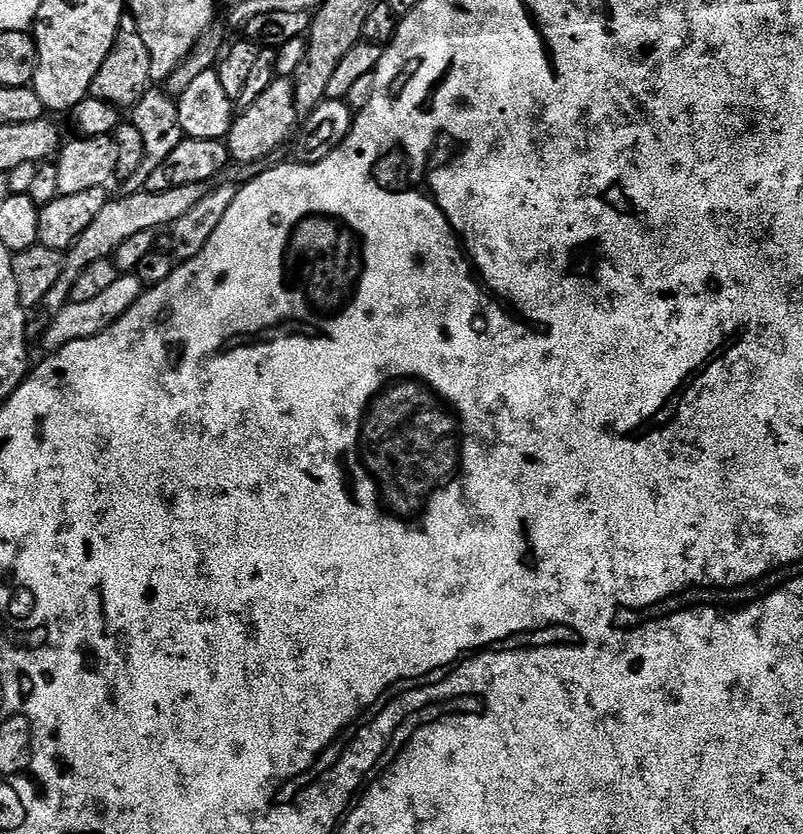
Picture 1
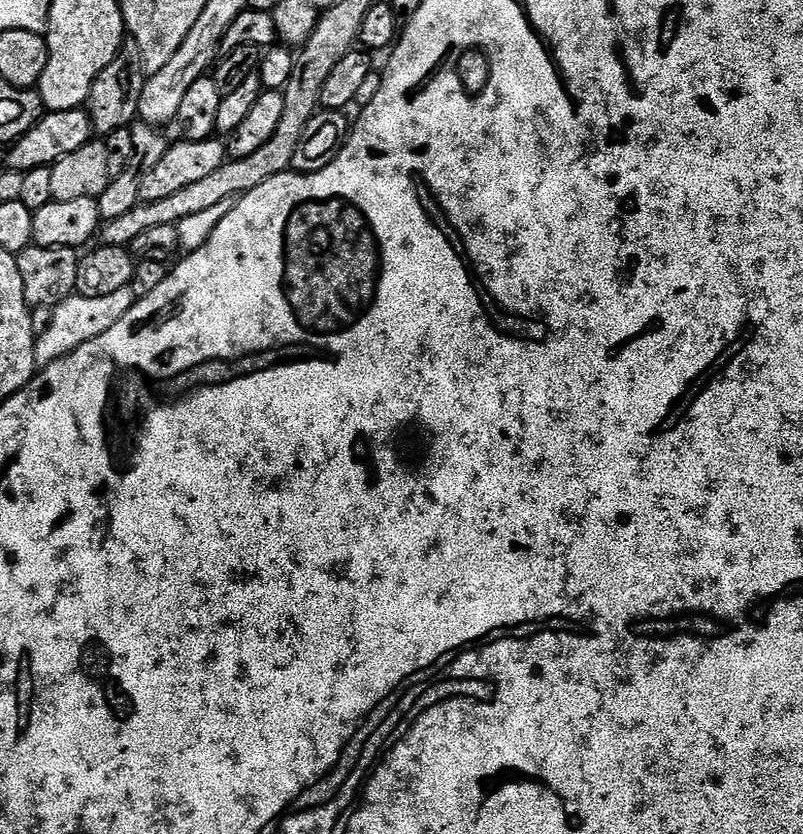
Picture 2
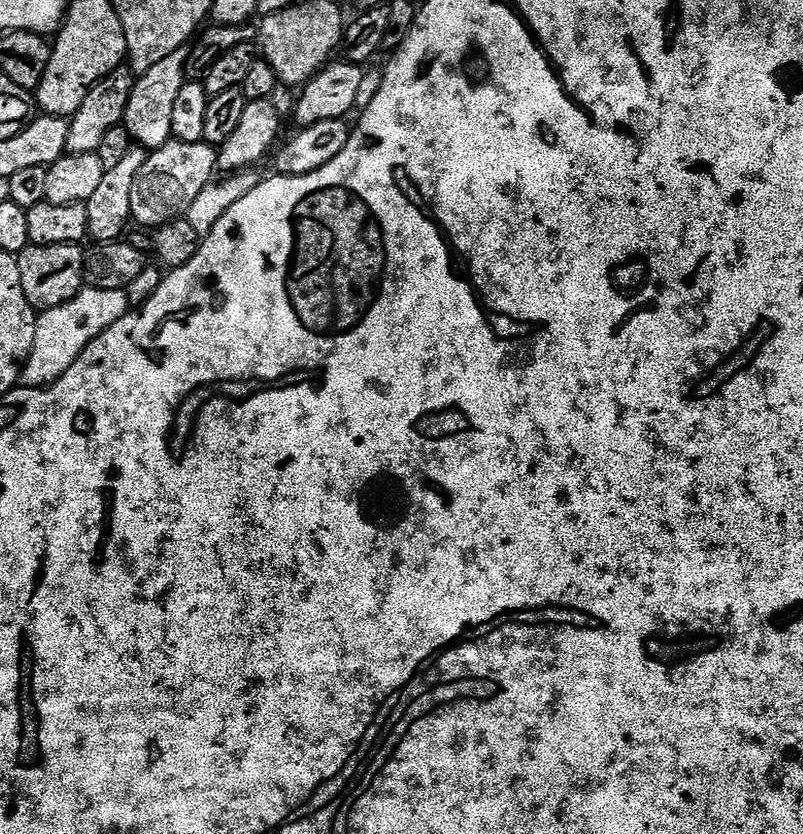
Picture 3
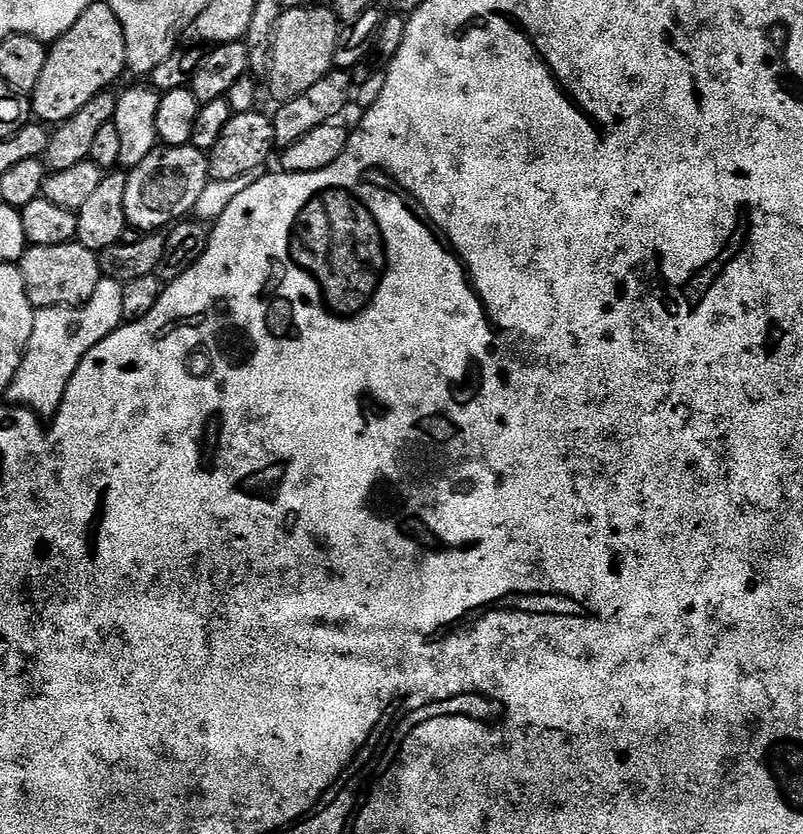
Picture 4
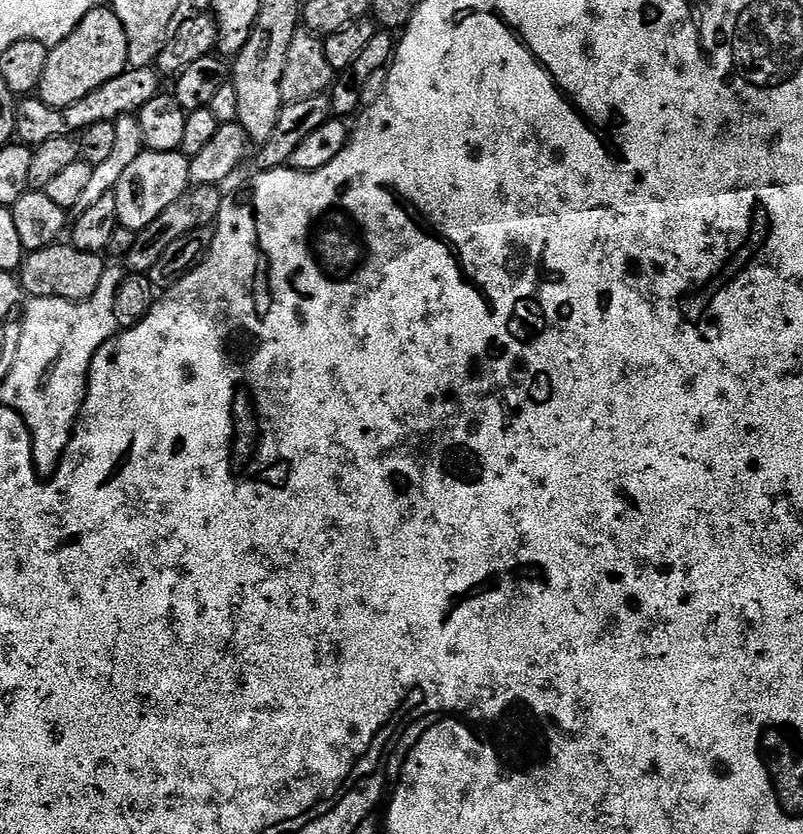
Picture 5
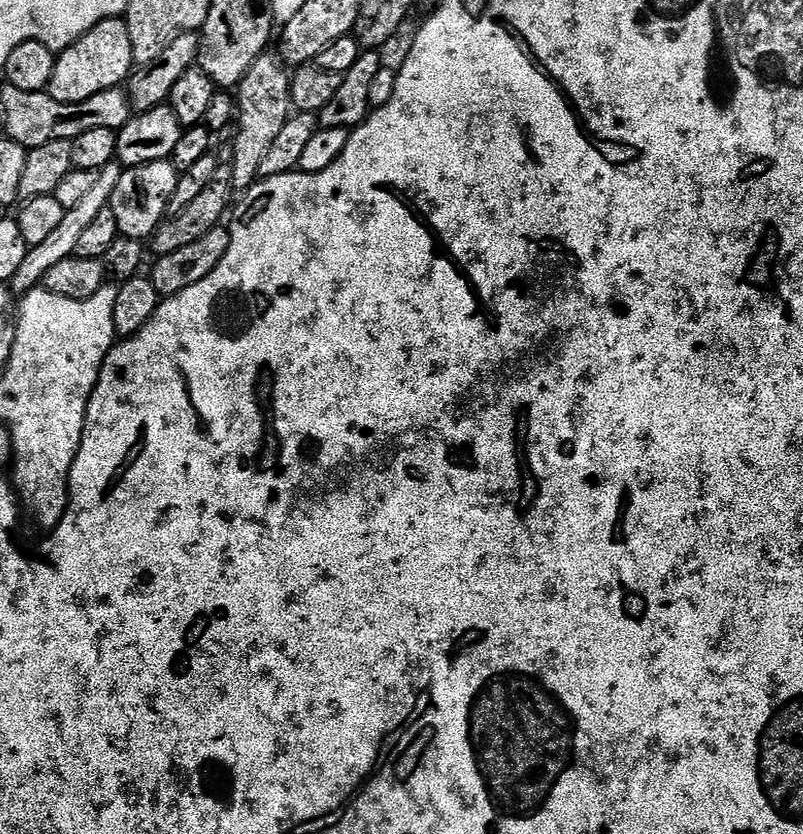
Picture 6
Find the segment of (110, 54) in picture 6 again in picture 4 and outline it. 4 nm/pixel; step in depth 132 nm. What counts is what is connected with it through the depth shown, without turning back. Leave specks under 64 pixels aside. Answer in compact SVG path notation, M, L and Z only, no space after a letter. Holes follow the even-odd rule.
M98 2L94 6L90 6L86 10L86 14L82 14L82 18L78 18L78 22L74 22L74 26L70 26L70 30L66 30L66 34L58 37L48 48L48 57L46 66L42 69L42 78L38 78L38 86L30 93L31 115L33 112L36 115L33 117L37 121L48 126L61 124L74 114L78 114L78 110L82 110L82 106L86 106L86 102L90 102L105 90L111 89L108 87L120 75L125 75L125 72L126 42L122 34L122 22L118 22L114 10L110 10L110 6L106 2Z

